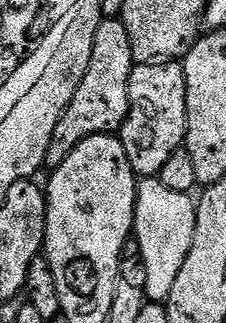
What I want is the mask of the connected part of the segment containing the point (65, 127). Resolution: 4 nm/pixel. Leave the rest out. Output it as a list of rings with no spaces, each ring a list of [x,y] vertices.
[[[104,18],[98,26],[97,34],[94,35],[93,53],[88,60],[82,82],[78,86],[78,90],[74,90],[74,98],[70,98],[70,106],[66,106],[62,118],[58,118],[58,126],[54,126],[54,138],[50,138],[50,150],[46,150],[44,159],[45,169],[51,170],[62,166],[62,162],[66,162],[70,150],[74,150],[74,146],[78,146],[78,142],[91,136],[115,133],[123,126],[128,113],[128,83],[133,67],[132,47],[130,46],[130,36],[126,34],[126,26],[118,18]]]

